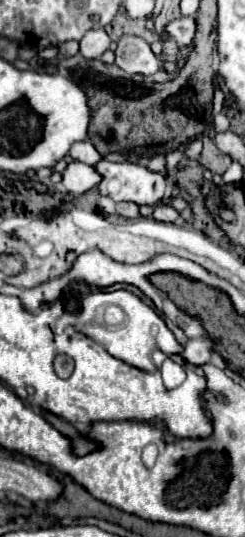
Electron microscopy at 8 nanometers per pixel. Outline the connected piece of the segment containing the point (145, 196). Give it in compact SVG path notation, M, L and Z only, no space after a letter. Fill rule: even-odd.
M101 159L95 165L95 171L101 175L97 191L115 201L133 201L137 205L155 205L163 199L165 177L137 163L115 163Z

